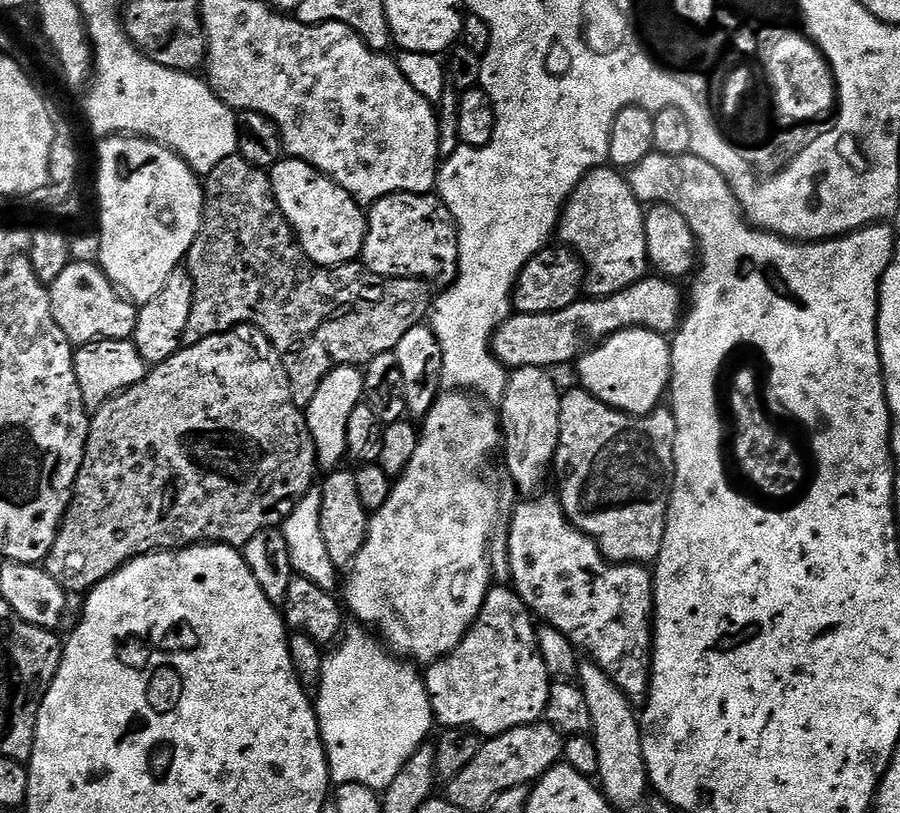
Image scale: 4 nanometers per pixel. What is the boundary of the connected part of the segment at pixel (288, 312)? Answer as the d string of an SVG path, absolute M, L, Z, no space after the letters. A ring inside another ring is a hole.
M237 154L218 162L218 166L214 166L214 170L207 172L203 186L204 217L202 218L202 226L198 230L198 238L194 238L186 257L186 271L188 271L194 282L194 306L190 310L190 322L186 322L185 345L197 344L211 336L219 336L221 332L228 332L231 328L237 328L240 324L251 324L253 328L261 328L266 334L266 338L270 338L274 350L278 350L278 354L282 358L288 381L292 387L294 402L300 409L304 410L307 409L310 398L314 398L314 394L318 391L320 383L326 378L326 374L330 374L335 368L341 368L342 366L366 366L374 358L378 358L378 354L395 352L398 342L402 342L402 337L409 330L414 330L414 326L425 323L434 303L434 292L428 281L379 276L368 271L360 262L339 264L336 268L321 268L319 264L314 263L300 249L300 242L296 239L296 233L288 225L288 220L282 214L282 210L274 198L272 177L265 169L250 166L250 162L246 162Z

